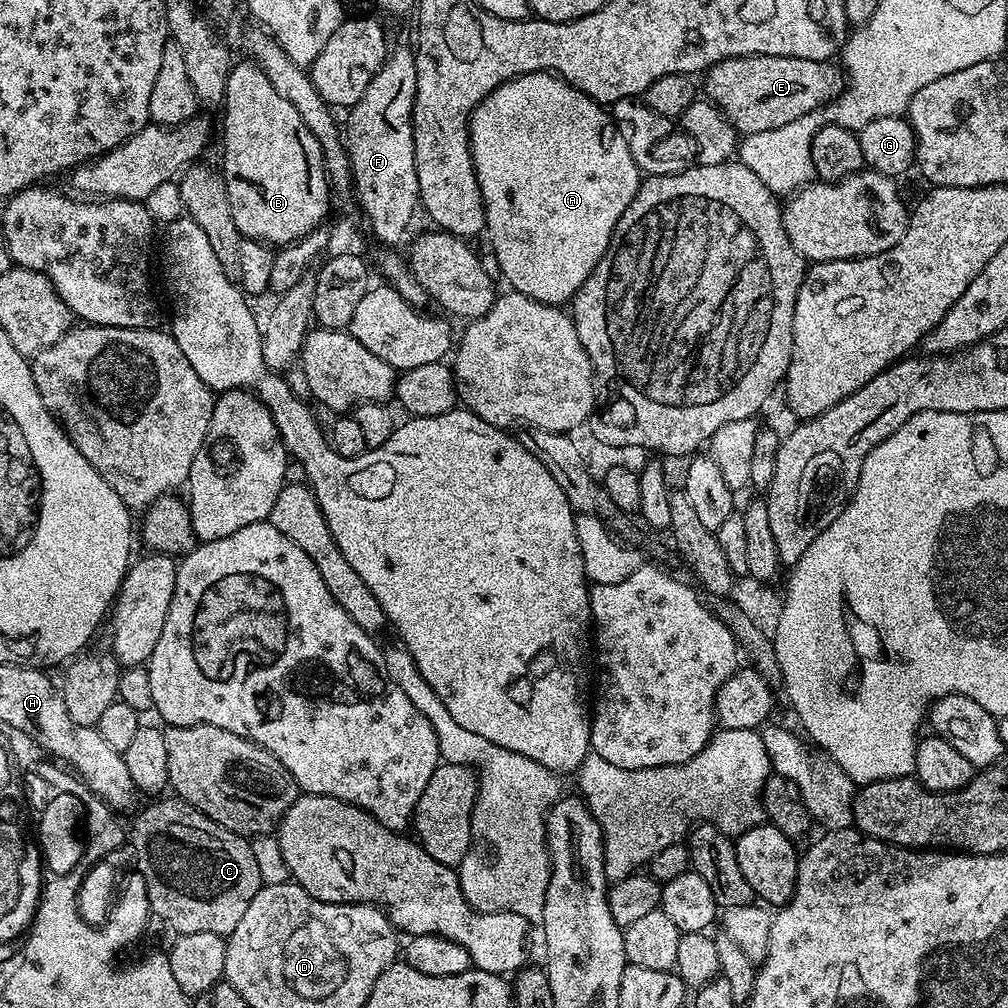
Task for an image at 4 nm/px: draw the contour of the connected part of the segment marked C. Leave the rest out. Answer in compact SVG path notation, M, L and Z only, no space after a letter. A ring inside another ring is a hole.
M156 798L149 808L144 808L136 816L132 828L130 824L130 848L136 851L136 864L138 867L138 875L146 882L146 894L148 895L148 906L153 917L156 916L168 928L173 928L173 933L185 936L186 934L202 934L209 932L210 934L218 934L227 938L234 930L234 926L238 926L238 922L242 922L242 914L246 914L246 906L250 906L250 902L254 898L254 894L258 894L258 890L262 887L260 875L258 874L258 862L254 862L254 854L252 853L252 845L245 837L238 836L236 833L226 830L218 822L211 820L205 812L199 812L194 806L190 806L186 801L179 798L171 798L172 800L160 800L164 798Z

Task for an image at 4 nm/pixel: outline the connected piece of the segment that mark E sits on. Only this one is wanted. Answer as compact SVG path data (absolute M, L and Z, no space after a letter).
M735 56L723 60L707 69L702 80L702 92L725 118L731 122L737 133L749 136L762 134L762 130L778 130L786 122L794 122L806 114L823 109L836 99L845 87L846 80L839 67L827 60L807 60L806 58L786 58L785 56Z

